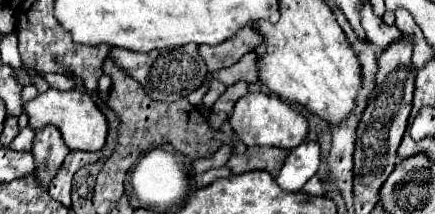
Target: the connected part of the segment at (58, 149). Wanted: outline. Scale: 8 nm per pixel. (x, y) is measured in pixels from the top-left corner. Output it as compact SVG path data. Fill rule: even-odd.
M45 125L39 129L39 133L35 133L31 153L35 155L37 163L35 177L39 179L41 187L49 187L49 181L55 177L59 165L69 155L67 145L63 145L63 139L59 137L59 129L55 129L55 125Z

